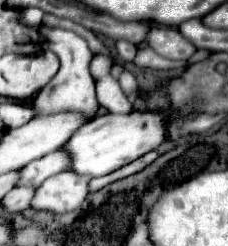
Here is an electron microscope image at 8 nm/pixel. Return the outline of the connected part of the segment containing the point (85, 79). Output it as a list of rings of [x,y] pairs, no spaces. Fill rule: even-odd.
[[[41,29],[41,35],[51,43],[51,45],[47,45],[47,49],[59,57],[61,69],[53,77],[53,81],[49,85],[45,85],[45,89],[41,89],[39,97],[35,99],[35,103],[33,103],[35,117],[63,113],[63,111],[75,111],[75,113],[81,113],[85,119],[93,119],[99,113],[101,105],[95,97],[95,83],[89,73],[89,63],[91,63],[93,53],[87,47],[87,41],[83,37],[79,37],[77,33],[65,31],[65,29]]]

